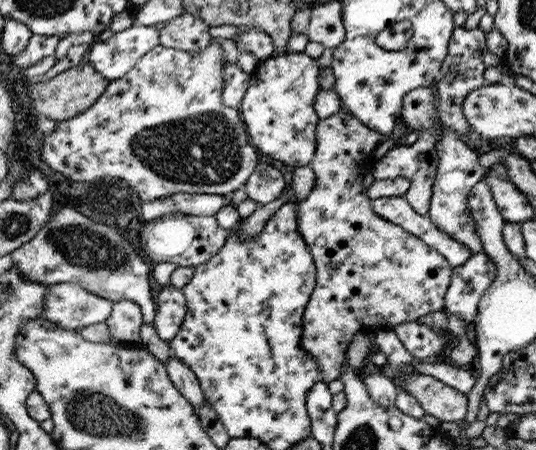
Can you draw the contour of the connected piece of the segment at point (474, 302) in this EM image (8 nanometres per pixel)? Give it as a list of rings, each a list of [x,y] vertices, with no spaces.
[[[484,252],[473,254],[462,266],[453,267],[452,284],[445,294],[445,314],[457,314],[467,324],[473,324],[480,312],[480,300],[496,280],[496,265]]]

